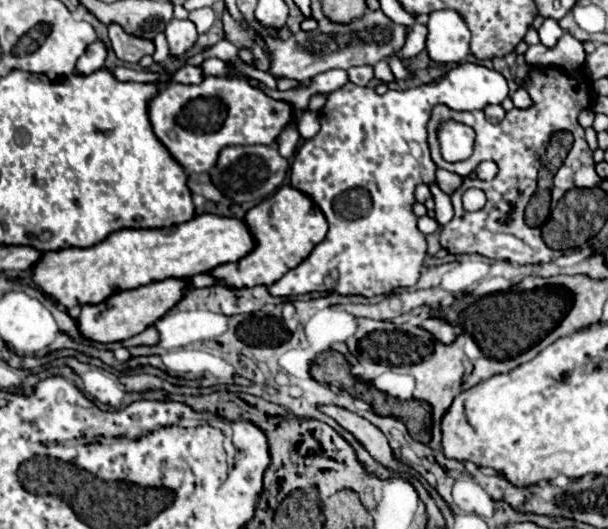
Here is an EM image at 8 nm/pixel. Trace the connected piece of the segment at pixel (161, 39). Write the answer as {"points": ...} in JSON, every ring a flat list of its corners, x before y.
{"points":[[159,32,159,36,155,36,155,54,153,54,155,62,161,64,169,58,169,48,167,48,167,38,163,32]]}

